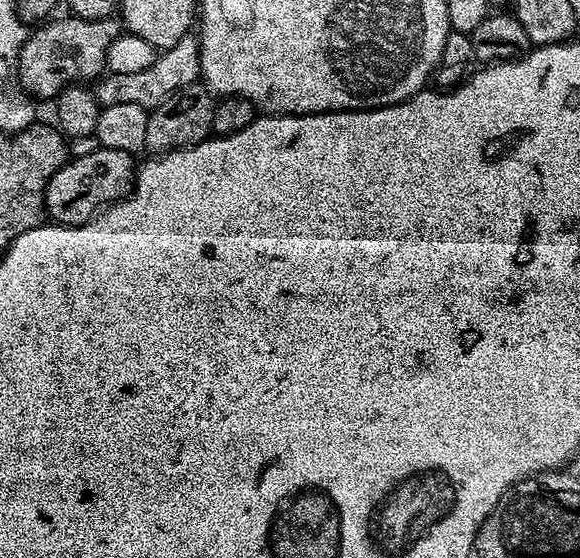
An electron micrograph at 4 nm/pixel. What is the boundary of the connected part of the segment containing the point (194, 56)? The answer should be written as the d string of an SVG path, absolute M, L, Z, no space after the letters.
M194 33L187 34L173 48L162 51L142 72L108 73L94 83L95 98L100 107L113 104L137 104L144 108L160 106L173 92L198 83L199 73L199 39Z

